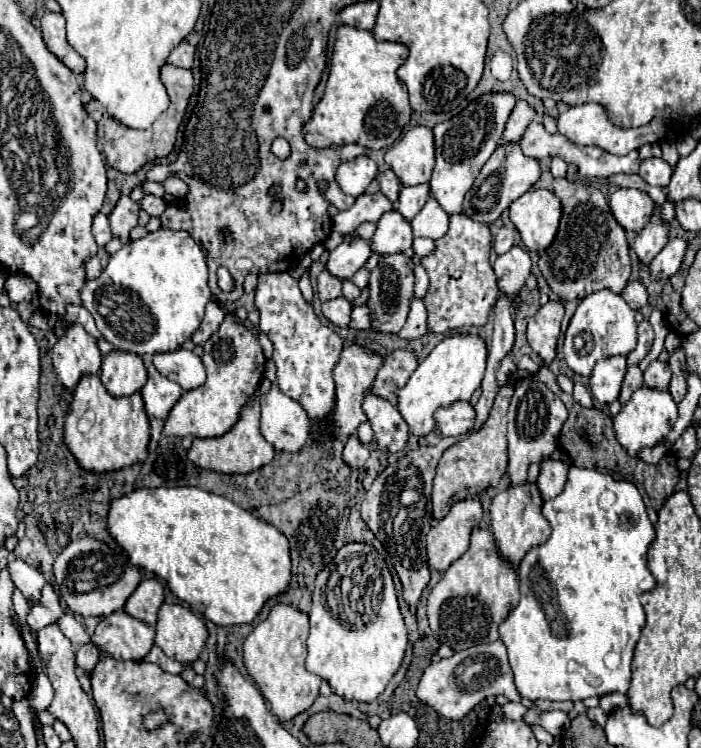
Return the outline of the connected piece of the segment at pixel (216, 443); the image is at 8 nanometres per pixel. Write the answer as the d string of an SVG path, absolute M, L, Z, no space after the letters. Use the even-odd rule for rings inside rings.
M264 377L260 387L256 389L256 393L252 393L248 403L244 405L240 419L228 433L224 433L220 437L212 437L212 439L194 439L194 443L188 451L188 459L202 469L212 469L212 471L220 471L220 473L252 473L252 471L260 469L262 465L270 463L274 457L274 449L260 433L260 397L264 391L270 389L270 385L272 383Z

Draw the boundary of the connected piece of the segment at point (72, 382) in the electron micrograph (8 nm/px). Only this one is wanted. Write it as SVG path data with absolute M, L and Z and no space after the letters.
M78 323L68 325L64 335L52 347L52 365L58 373L58 381L68 391L76 387L82 375L98 373L100 363L102 353L98 349L98 341Z

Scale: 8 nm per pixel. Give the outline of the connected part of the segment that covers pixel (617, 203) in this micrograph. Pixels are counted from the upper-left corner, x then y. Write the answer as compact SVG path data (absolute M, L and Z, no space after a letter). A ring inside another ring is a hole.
M616 189L610 195L610 209L614 213L614 219L632 233L640 233L650 221L650 215L654 211L654 201L648 197L648 193L638 189Z

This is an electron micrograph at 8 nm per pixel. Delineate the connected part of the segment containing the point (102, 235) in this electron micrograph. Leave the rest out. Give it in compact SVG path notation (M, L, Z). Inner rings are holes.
M98 213L94 217L94 223L92 223L92 235L98 243L98 247L104 247L110 239L112 239L112 233L110 233L110 223L108 223L108 217Z

